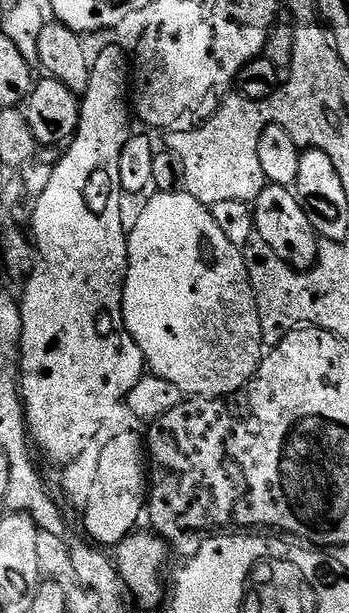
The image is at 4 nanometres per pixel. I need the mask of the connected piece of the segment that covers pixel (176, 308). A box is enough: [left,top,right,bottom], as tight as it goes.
[122,190,264,398]

